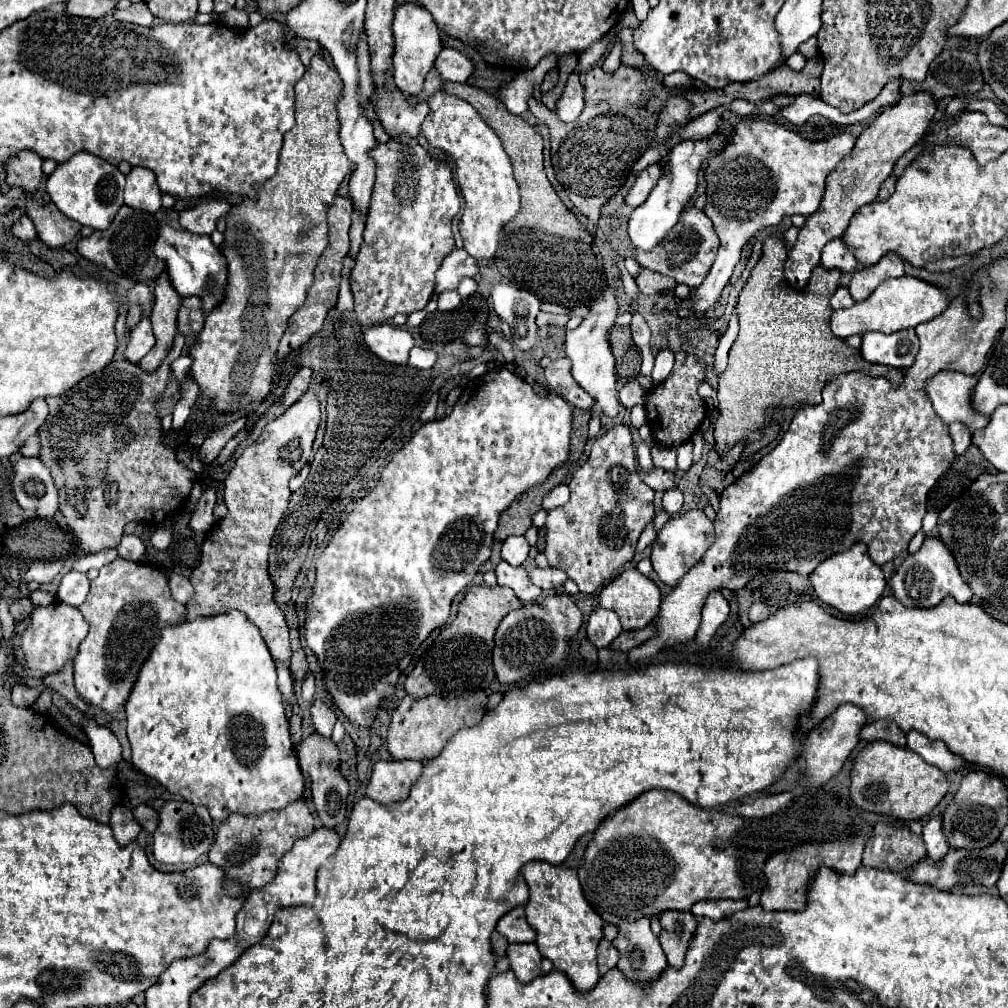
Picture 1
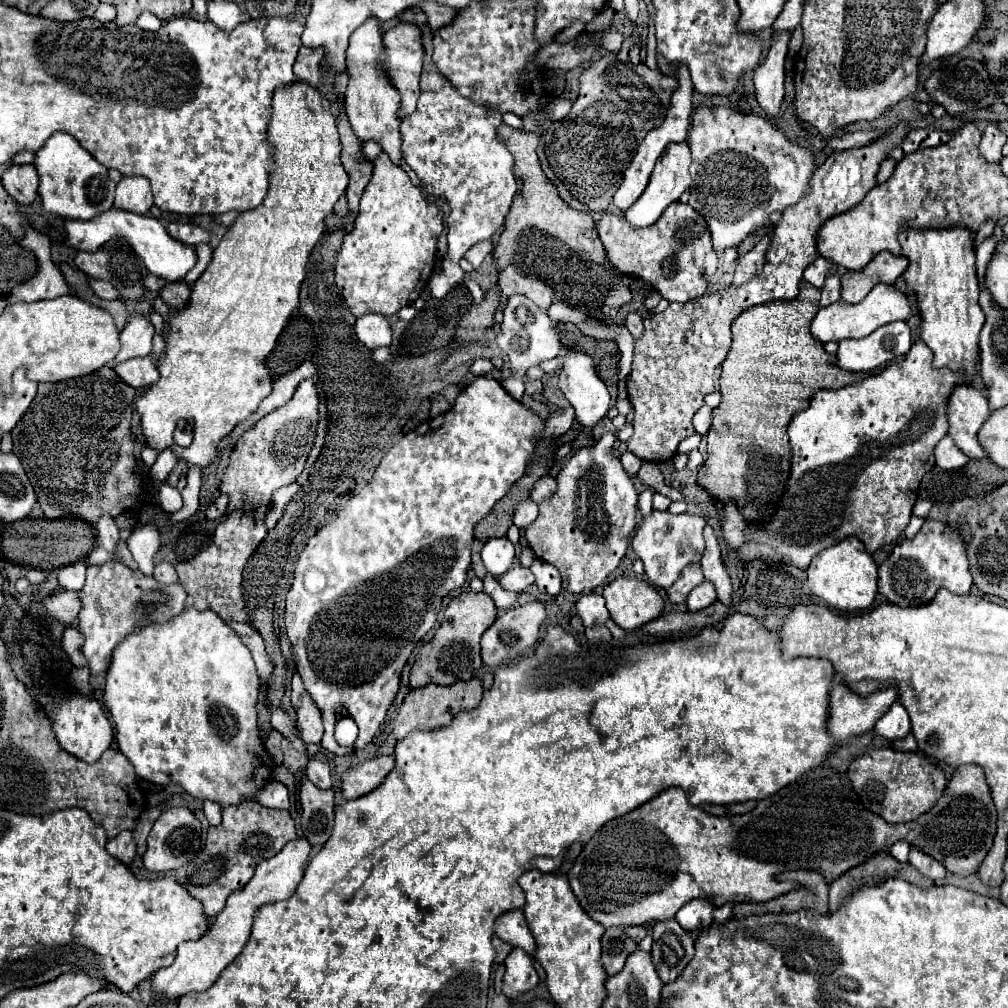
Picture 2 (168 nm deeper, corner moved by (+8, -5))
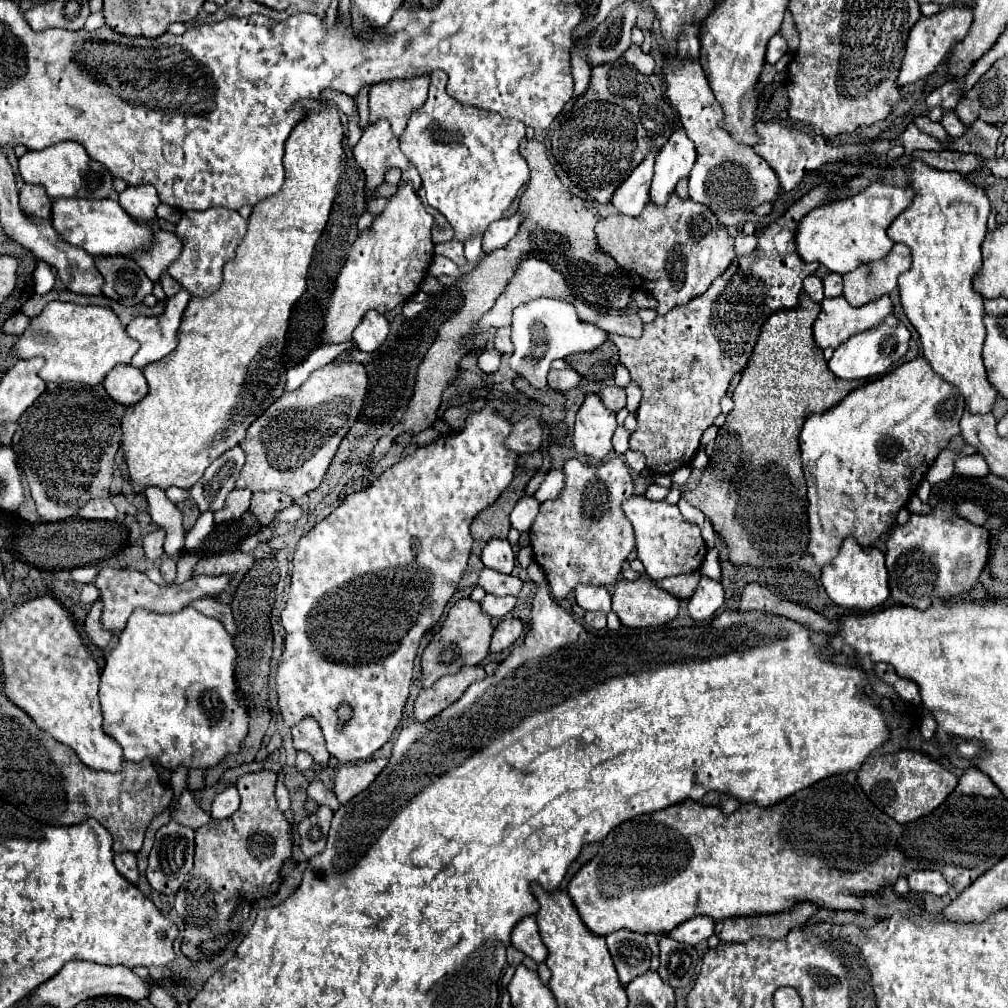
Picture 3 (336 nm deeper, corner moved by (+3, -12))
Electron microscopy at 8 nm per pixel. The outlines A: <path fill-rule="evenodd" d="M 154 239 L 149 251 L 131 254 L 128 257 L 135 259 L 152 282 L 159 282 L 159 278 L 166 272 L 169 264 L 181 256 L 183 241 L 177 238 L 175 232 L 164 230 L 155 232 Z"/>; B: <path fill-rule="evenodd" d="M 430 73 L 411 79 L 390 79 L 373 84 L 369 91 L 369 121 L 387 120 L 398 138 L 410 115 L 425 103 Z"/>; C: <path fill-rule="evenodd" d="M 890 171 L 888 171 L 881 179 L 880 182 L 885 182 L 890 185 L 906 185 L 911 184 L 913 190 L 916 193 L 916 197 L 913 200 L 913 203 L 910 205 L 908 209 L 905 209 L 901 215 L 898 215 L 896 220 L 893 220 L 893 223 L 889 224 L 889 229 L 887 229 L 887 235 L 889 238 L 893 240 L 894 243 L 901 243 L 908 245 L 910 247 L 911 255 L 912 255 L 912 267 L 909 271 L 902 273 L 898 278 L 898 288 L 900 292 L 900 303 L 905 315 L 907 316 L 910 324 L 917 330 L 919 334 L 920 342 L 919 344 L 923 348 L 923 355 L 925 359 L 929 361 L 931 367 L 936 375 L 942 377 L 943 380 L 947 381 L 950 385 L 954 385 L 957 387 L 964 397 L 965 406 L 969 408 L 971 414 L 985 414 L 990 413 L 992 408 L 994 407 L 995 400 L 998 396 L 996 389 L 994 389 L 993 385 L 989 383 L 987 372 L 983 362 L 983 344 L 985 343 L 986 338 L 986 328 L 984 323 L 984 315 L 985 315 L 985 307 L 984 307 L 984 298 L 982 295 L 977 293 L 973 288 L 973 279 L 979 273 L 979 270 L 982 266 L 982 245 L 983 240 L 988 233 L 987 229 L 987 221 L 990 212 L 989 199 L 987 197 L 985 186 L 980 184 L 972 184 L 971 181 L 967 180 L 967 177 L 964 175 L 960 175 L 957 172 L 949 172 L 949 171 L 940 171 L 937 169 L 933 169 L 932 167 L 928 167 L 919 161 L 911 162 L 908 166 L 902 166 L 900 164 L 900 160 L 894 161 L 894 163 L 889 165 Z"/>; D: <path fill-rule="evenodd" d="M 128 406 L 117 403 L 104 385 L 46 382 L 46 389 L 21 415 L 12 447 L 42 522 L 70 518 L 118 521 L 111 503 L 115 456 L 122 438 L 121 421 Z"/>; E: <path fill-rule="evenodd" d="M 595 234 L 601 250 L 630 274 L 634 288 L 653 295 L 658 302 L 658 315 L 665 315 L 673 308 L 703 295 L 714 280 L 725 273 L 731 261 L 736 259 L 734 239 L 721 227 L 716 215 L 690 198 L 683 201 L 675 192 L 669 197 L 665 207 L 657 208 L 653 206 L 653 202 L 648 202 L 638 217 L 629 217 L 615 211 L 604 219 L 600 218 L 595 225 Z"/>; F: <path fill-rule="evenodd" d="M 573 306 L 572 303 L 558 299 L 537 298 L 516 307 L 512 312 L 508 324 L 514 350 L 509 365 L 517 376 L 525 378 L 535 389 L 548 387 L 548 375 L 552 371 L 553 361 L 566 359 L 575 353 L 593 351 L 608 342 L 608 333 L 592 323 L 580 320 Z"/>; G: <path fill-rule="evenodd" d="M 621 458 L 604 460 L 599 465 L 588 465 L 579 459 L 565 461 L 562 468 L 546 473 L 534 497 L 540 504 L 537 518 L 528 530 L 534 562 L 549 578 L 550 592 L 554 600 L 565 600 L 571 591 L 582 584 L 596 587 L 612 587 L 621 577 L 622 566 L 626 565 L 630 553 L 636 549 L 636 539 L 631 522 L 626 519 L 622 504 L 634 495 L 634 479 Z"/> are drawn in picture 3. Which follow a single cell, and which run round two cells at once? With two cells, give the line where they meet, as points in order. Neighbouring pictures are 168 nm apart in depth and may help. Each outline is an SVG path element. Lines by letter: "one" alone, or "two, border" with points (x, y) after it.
A: one
B: one
C: one
D: two, border (110, 500), (103, 498), (89, 500), (80, 509), (79, 516)
E: one
F: one
G: two, border (562, 467), (564, 477), (563, 488), (554, 498), (545, 500), (540, 504)

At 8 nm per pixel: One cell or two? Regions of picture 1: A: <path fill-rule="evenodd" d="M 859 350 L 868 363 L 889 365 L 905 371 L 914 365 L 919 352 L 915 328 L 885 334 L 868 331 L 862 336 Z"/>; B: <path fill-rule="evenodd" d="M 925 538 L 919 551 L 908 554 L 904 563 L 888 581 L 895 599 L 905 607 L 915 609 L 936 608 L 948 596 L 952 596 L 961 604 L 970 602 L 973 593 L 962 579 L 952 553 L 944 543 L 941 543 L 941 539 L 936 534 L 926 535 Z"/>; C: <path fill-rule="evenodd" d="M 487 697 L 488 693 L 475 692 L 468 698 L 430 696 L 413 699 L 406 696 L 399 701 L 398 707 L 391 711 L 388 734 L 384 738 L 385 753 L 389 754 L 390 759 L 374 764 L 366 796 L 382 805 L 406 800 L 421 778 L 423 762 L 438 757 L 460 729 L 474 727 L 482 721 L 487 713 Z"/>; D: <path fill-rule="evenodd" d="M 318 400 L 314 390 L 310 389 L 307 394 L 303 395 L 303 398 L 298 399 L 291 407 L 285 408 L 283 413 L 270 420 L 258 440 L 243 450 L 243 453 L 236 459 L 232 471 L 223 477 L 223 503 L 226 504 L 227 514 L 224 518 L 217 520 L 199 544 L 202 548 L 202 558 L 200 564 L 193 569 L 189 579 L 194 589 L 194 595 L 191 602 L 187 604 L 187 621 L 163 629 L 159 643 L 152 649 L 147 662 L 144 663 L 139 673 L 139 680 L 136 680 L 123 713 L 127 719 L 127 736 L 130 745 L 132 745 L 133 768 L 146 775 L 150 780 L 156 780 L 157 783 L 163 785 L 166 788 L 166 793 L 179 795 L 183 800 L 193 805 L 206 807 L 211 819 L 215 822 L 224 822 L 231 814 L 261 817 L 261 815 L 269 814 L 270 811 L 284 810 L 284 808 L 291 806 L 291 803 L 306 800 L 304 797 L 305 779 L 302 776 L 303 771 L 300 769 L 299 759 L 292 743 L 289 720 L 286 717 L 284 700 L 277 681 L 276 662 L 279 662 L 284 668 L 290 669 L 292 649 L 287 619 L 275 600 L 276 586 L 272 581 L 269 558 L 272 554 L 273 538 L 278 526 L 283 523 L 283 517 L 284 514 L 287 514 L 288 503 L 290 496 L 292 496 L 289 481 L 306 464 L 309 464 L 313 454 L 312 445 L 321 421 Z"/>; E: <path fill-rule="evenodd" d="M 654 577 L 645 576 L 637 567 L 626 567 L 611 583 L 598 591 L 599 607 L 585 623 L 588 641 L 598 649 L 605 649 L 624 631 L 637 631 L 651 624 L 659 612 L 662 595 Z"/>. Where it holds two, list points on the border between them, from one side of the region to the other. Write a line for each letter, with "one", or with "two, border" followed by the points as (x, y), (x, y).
A: one
B: one
C: two, border (390, 759), (414, 759), (422, 762)
D: two, border (187, 621), (237, 609), (257, 627), (275, 662)
E: two, border (599, 607), (611, 610), (618, 617), (622, 630)

